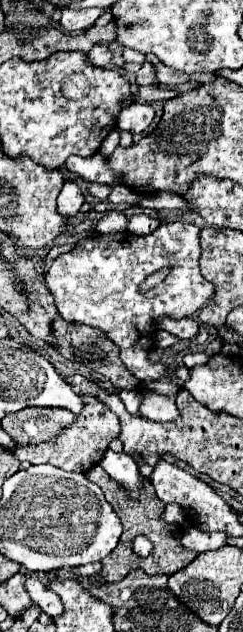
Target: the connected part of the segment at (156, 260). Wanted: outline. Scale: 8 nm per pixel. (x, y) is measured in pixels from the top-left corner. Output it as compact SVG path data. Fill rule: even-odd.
M172 222L160 224L148 236L118 232L100 234L98 238L80 238L74 250L60 254L46 274L46 284L54 294L60 316L66 322L100 328L120 348L122 362L138 380L160 380L166 368L160 362L152 364L148 360L154 344L150 338L154 332L154 320L162 316L192 316L214 296L214 286L200 274L198 268L198 234L200 228L194 224ZM166 264L172 264L172 270L164 282L146 294L140 294L138 286L142 280Z

